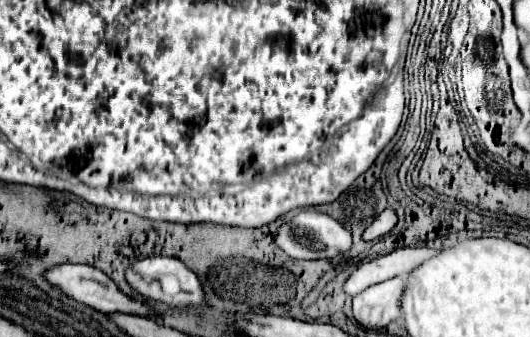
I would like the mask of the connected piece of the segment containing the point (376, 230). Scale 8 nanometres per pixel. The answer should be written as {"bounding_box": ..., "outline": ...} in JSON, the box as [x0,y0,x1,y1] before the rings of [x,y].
{"bounding_box":[363,207,397,241],"outline":[[[387,207],[387,209],[365,229],[363,239],[365,239],[365,241],[375,241],[375,239],[387,235],[387,233],[395,227],[395,223],[397,223],[397,213],[395,213],[393,207]]]}

